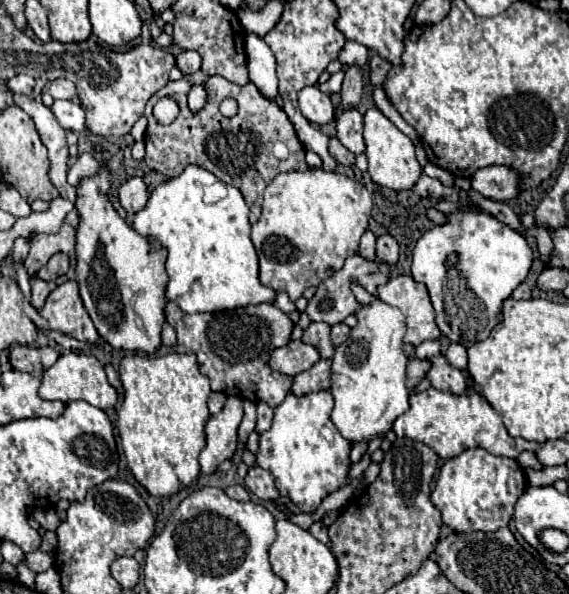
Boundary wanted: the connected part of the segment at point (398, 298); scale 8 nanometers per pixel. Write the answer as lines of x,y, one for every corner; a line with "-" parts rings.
398,275
392,277
386,285
378,287
378,297
404,313
408,327
404,343
420,345
426,339
440,337
440,331
434,323
434,309
422,283
416,283
408,275

